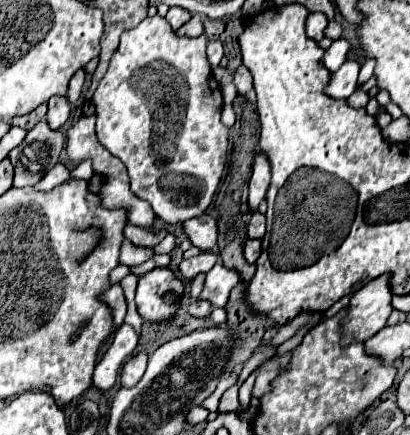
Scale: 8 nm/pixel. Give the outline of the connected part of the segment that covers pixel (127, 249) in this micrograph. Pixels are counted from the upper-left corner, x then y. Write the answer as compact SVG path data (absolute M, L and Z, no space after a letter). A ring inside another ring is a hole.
M129 240L121 242L121 250L119 250L119 264L125 266L133 266L133 264L141 264L145 260L149 260L153 256L151 248L139 248L133 246Z

